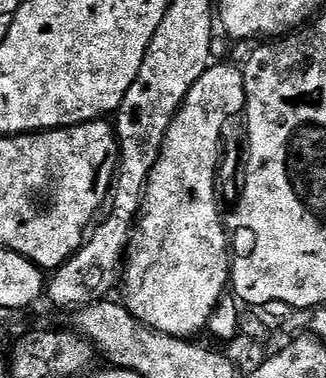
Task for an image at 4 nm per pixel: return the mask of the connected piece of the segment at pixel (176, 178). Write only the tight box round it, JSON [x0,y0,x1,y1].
[123,64,245,338]

